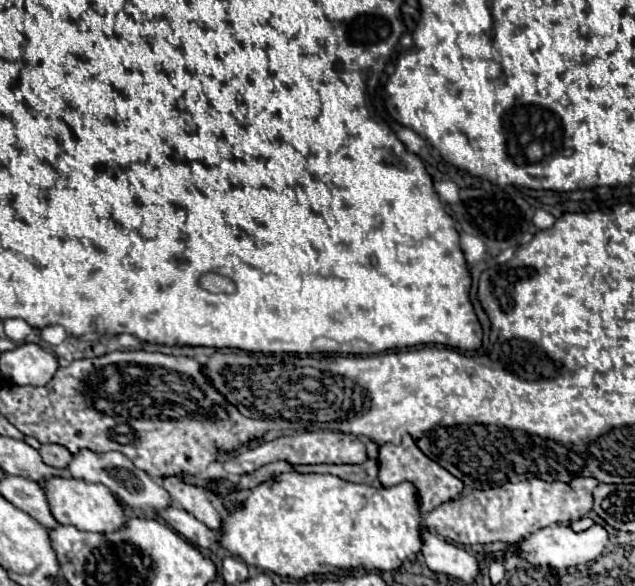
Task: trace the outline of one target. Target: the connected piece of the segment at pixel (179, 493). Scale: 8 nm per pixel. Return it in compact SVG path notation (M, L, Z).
M161 478L161 486L171 494L171 498L191 512L207 528L219 532L228 512L223 508L218 495L203 488L195 488L181 478Z

